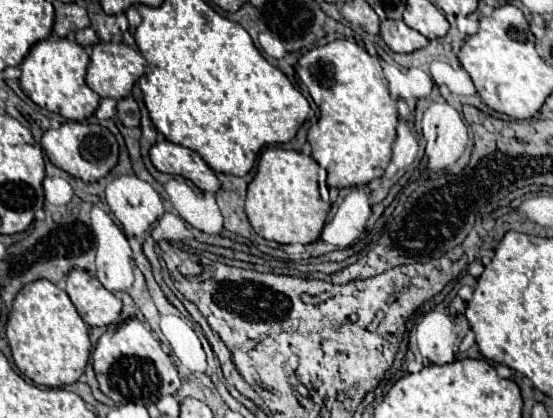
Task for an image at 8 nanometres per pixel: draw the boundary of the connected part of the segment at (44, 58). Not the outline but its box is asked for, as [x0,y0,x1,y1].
[20,38,100,122]

